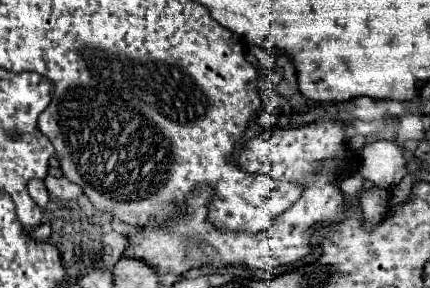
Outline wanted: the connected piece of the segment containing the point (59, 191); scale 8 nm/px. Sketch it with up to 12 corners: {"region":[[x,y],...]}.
{"region":[[66,177],[44,179],[48,191],[60,199],[78,199],[82,187]]}

